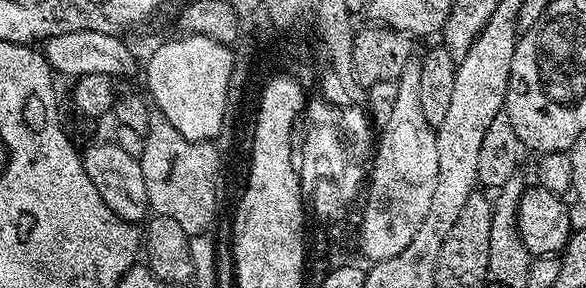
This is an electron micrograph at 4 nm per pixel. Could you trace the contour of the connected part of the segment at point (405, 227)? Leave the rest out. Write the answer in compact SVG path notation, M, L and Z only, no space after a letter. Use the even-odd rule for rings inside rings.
M413 59L399 77L397 103L389 123L381 127L379 146L373 155L379 158L375 188L371 188L371 205L364 211L357 238L358 251L367 250L379 261L401 255L405 247L417 235L417 227L429 215L429 203L433 199L433 187L437 187L437 139L436 126L429 124L421 112L421 67Z

